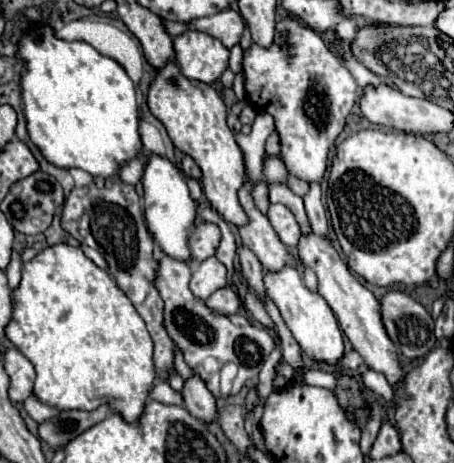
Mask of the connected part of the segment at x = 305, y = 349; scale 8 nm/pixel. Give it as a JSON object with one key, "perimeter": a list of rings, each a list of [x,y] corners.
{"perimeter":[[[290,266],[282,268],[276,274],[266,272],[264,274],[264,284],[266,284],[268,296],[278,306],[278,310],[280,310],[288,330],[292,332],[294,340],[298,342],[302,354],[308,356],[310,360],[336,366],[342,360],[342,354],[344,354],[344,340],[342,340],[338,320],[334,318],[334,314],[332,314],[330,306],[326,304],[326,300],[320,294],[310,292],[302,282],[300,272],[290,268]]]}

